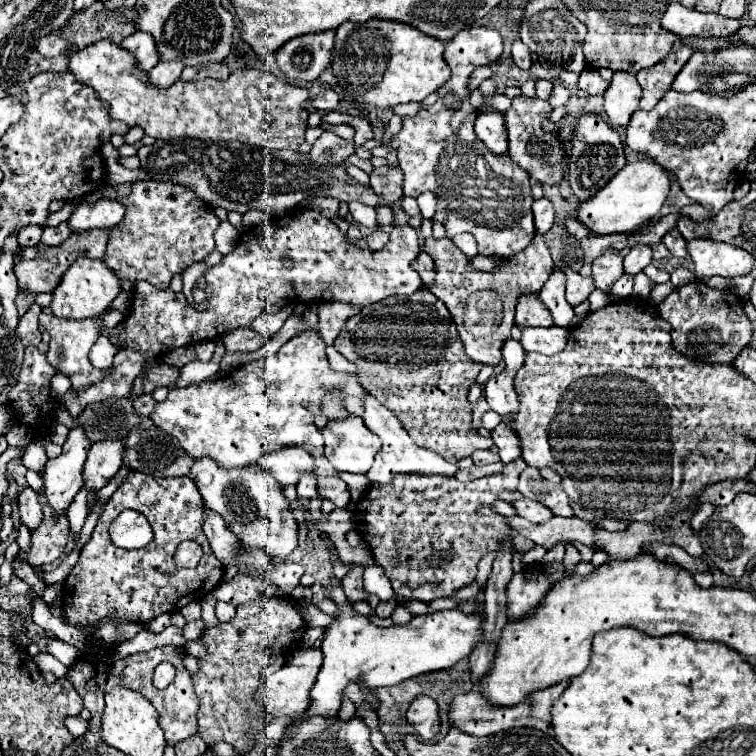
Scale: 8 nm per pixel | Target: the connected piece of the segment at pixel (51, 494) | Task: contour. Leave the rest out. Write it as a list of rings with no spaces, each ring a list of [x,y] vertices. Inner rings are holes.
[[[74,428],[62,446],[62,454],[46,462],[44,468],[44,496],[54,516],[68,512],[74,496],[82,488],[82,466],[90,444],[84,430]]]

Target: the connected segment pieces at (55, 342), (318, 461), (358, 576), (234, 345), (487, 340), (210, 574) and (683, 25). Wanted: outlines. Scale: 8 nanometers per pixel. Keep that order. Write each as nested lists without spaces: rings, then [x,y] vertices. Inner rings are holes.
[[[40,314],[40,324],[42,328],[50,334],[50,348],[46,352],[48,362],[62,374],[66,374],[72,380],[74,388],[84,388],[86,384],[96,384],[96,380],[100,380],[100,376],[104,374],[104,370],[98,370],[90,364],[88,360],[88,350],[92,348],[92,344],[98,340],[100,336],[100,326],[102,320],[100,318],[88,318],[88,320],[68,320],[68,318],[56,318],[52,314]]]
[[[324,456],[314,458],[314,474],[316,476],[338,476],[336,468],[332,468],[332,464],[328,464],[328,460]]]
[[[354,566],[344,578],[342,578],[342,586],[344,586],[344,592],[348,596],[348,600],[354,604],[354,602],[368,602],[370,594],[364,592],[364,586],[362,586],[362,566]]]
[[[238,328],[224,334],[226,352],[256,352],[264,346],[264,338],[252,328]]]
[[[536,234],[528,248],[502,258],[494,270],[476,270],[470,264],[470,256],[466,256],[456,246],[450,248],[450,240],[446,246],[446,240],[428,238],[424,240],[422,250],[428,252],[436,264],[436,278],[432,286],[424,288],[442,300],[450,310],[466,354],[480,364],[498,366],[502,362],[500,348],[510,338],[510,330],[514,326],[514,308],[518,298],[522,294],[538,294],[550,276],[550,268],[554,266],[544,244],[544,236]]]
[[[130,472],[108,500],[90,542],[82,548],[76,566],[62,584],[66,622],[88,628],[103,617],[110,617],[145,624],[164,612],[174,614],[188,602],[202,600],[210,594],[220,584],[224,566],[208,548],[208,540],[202,530],[204,516],[206,508],[196,484],[192,484],[192,478],[154,478]],[[126,508],[144,512],[154,530],[154,540],[140,550],[124,550],[114,546],[110,540],[108,526]],[[182,540],[194,540],[204,550],[204,556],[194,570],[178,568],[172,560],[172,554]]]
[[[678,2],[668,6],[668,12],[662,16],[660,26],[678,38],[688,36],[730,36],[738,32],[740,20],[724,18],[720,14],[698,12],[694,8],[686,8]]]

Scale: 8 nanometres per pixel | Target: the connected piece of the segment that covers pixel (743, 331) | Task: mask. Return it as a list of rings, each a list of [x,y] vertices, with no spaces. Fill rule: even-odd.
[[[700,280],[674,288],[674,292],[658,304],[658,314],[672,326],[672,346],[696,362],[732,364],[752,338],[752,322],[744,314],[742,300],[730,292],[712,290]]]

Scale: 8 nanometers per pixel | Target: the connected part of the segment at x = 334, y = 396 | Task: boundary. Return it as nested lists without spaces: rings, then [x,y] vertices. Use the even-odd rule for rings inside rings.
[[[338,388],[328,390],[328,392],[324,394],[324,398],[322,398],[322,414],[324,414],[328,420],[344,420],[344,418],[350,416],[348,410],[344,408],[342,398],[338,396],[338,392],[340,392]]]

